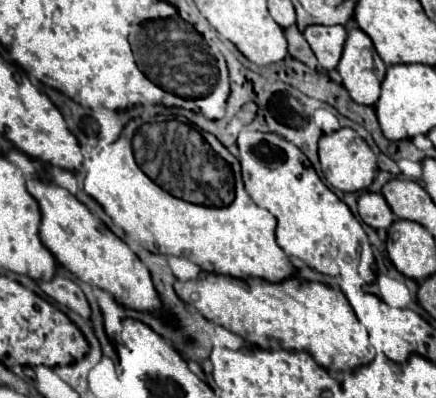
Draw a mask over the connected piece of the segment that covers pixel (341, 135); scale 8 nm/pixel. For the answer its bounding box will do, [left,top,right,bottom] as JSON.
[319,127,377,191]

